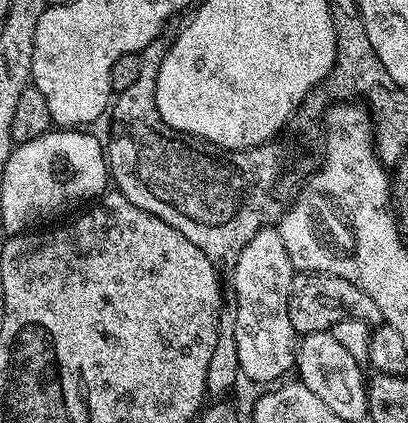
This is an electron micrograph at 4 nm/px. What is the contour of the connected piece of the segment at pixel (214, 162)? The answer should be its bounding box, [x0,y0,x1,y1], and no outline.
[107,36,287,264]

